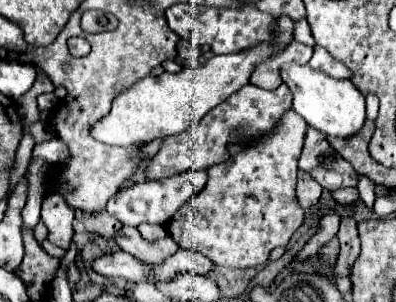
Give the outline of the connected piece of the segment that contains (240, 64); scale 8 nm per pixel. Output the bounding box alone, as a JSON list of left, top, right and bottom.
[90,16,294,146]

